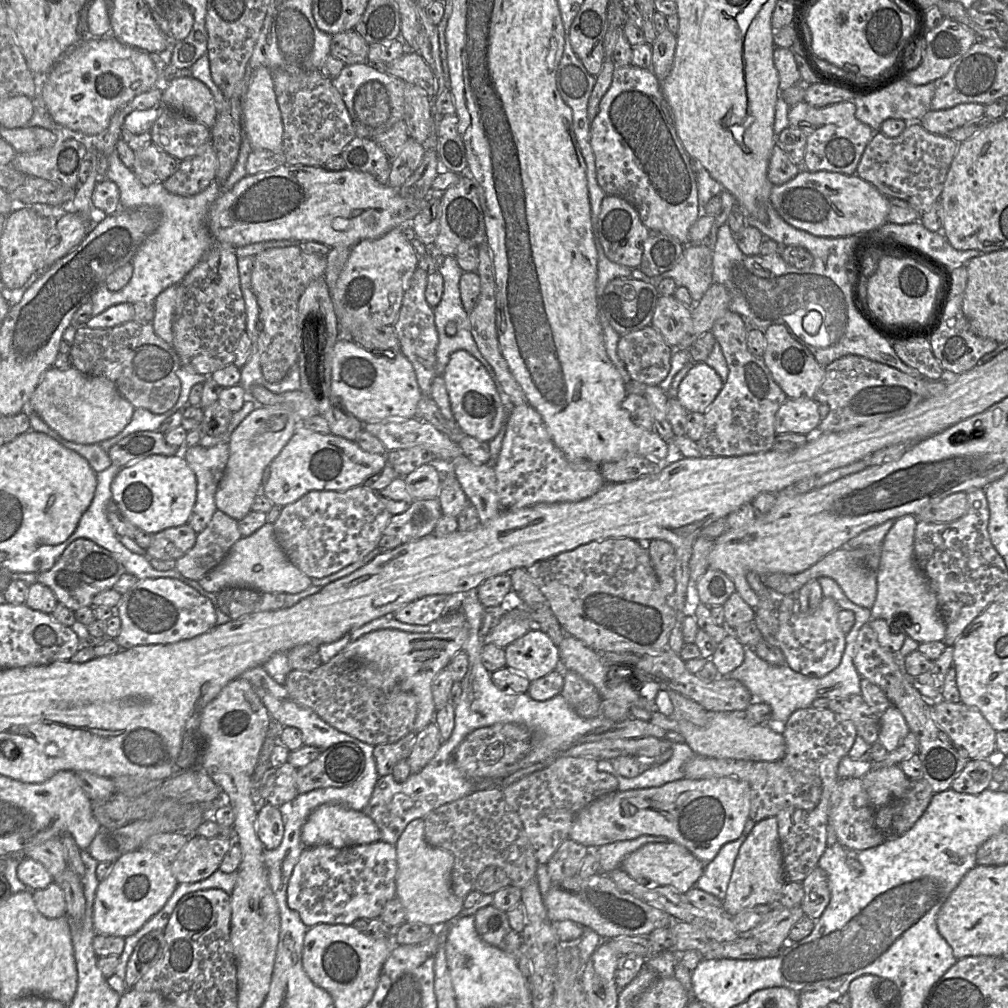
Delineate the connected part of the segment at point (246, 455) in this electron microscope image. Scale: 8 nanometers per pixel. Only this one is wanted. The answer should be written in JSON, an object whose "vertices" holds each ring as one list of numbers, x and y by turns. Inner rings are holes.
{"vertices":[[256,407,233,430,229,439,229,458,215,494,217,508,240,521,250,511,257,496,263,471,281,452,297,430,298,416,290,407]]}

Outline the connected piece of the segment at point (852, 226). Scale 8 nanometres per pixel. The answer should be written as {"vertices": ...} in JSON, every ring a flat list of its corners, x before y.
{"vertices":[[799,172,792,180,774,185,770,202,789,225,820,237,869,235,887,222,888,197,858,175,837,172]]}

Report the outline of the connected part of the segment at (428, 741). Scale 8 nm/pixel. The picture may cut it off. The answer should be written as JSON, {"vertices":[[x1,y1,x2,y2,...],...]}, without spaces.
{"vertices":[[431,722,418,732,415,744,407,758,411,773,420,772,436,755,441,744,441,734,435,722]]}

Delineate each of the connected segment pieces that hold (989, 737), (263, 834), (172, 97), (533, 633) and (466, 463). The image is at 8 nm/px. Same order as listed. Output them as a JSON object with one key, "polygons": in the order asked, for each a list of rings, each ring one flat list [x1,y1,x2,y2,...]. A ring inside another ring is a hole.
{"polygons":[[[939,699,930,703,932,715,939,729,958,746,965,749,974,760,987,759,996,752,996,733,985,717,976,709,963,703,949,703]],[[263,804,258,810,256,819,257,836,264,849,276,849,283,838,285,824,284,807]],[[192,76,176,78,167,83,162,103,165,108,180,111,210,129,218,115,210,89]],[[533,627,505,650,505,667,520,673,530,682,560,668,558,646,539,628]],[[463,454,451,461,450,465,468,498,468,503,473,504,477,510,479,524,495,517,501,510,501,505,494,468,475,463]]]}

